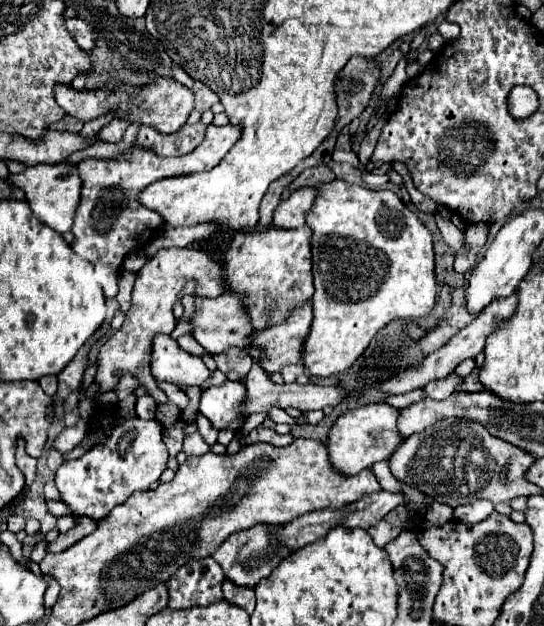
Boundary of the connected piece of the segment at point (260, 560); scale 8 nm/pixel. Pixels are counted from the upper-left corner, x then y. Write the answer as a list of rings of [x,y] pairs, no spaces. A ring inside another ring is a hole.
[[[253,525],[249,529],[233,533],[215,553],[213,559],[223,567],[225,577],[233,585],[241,587],[255,587],[261,579],[269,577],[271,571],[289,555],[293,549],[289,549],[277,535],[277,525]]]

